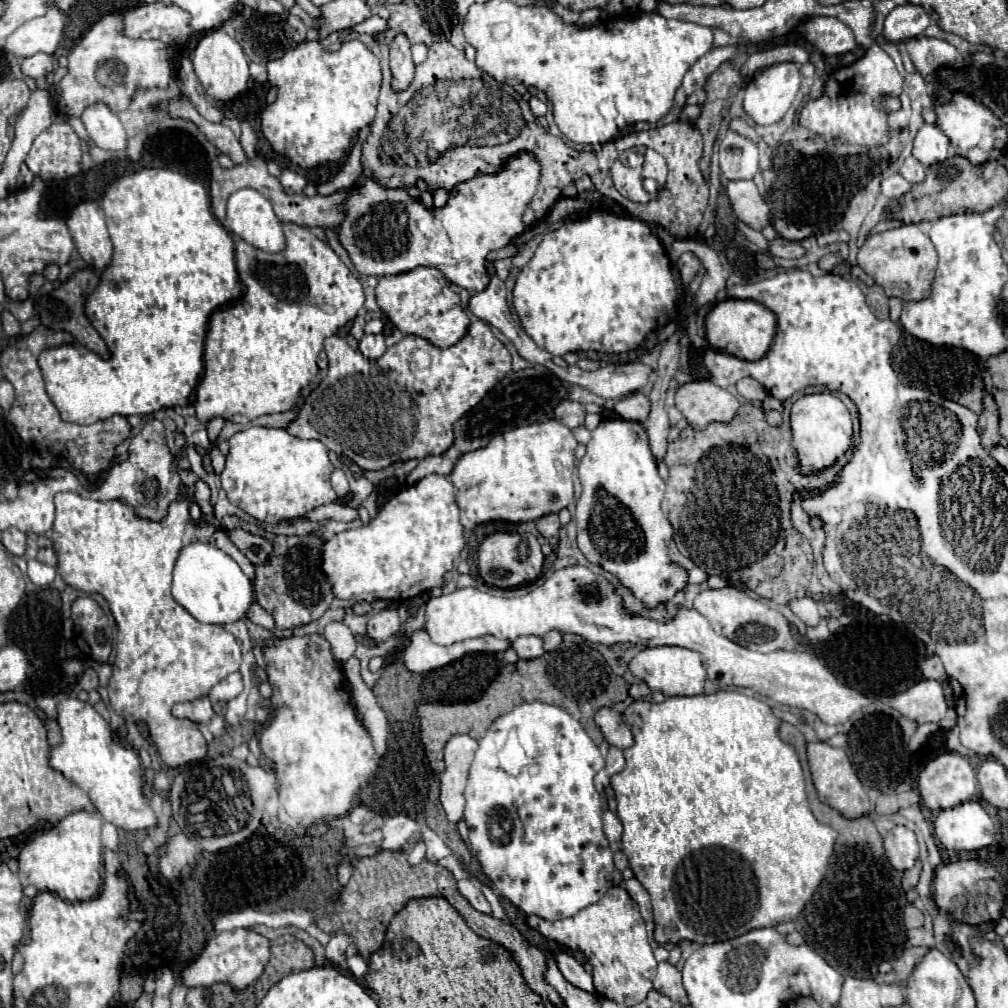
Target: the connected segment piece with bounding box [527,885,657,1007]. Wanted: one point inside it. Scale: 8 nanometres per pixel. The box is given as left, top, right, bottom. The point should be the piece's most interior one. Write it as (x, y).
(610, 933)

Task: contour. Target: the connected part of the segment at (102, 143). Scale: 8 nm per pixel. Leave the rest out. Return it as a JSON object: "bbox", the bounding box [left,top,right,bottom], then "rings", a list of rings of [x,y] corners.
{"bbox":[81,103,127,151],"rings":[[[103,103],[89,105],[83,111],[81,121],[97,147],[107,151],[121,151],[127,147],[125,127],[107,105]]]}

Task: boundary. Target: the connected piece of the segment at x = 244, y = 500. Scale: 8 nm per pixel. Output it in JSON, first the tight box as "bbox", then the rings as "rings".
{"bbox":[221,425,337,525],"rings":[[[253,425],[229,439],[221,485],[227,499],[257,521],[275,525],[287,519],[303,519],[311,509],[337,501],[331,487],[335,467],[327,453],[327,447],[315,439],[299,439],[285,429]]]}

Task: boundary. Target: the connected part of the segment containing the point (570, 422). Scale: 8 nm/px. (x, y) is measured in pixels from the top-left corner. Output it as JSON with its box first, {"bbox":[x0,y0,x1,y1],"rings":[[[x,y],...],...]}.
{"bbox":[553,399,585,429],"rings":[[[565,399],[563,403],[559,403],[559,407],[555,407],[553,413],[555,413],[557,421],[561,421],[563,425],[567,425],[571,429],[583,425],[583,421],[585,421],[585,407],[571,399]]]}

